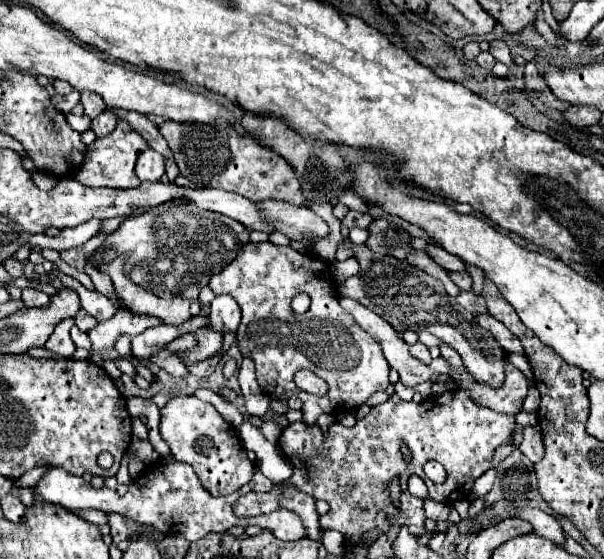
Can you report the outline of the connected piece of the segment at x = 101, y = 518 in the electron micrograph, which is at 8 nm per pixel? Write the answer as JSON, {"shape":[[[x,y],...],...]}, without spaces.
{"shape":[[[80,509],[80,511],[72,511],[72,513],[78,515],[78,517],[82,517],[88,523],[94,523],[94,525],[100,525],[100,523],[106,521],[106,513],[96,511],[96,509]]]}

